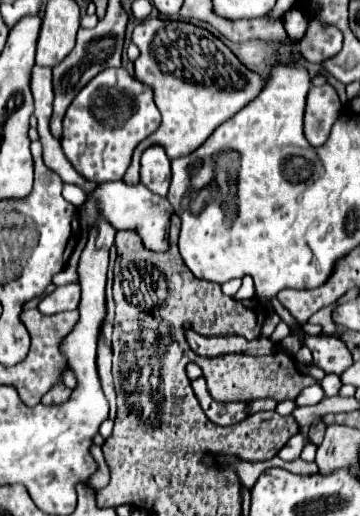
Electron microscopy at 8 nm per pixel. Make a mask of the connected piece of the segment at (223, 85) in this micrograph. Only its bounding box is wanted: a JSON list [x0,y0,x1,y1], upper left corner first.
[122,17,264,185]

